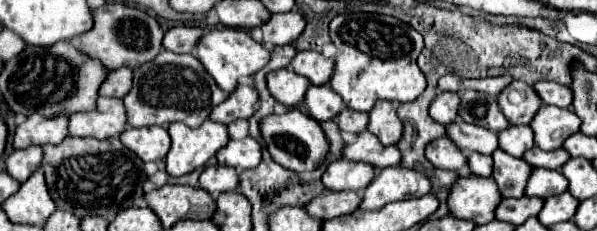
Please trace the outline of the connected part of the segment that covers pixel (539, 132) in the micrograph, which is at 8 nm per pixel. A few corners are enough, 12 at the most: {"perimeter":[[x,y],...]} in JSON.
{"perimeter":[[542,106],[530,126],[538,148],[562,148],[580,130],[568,108]]}

